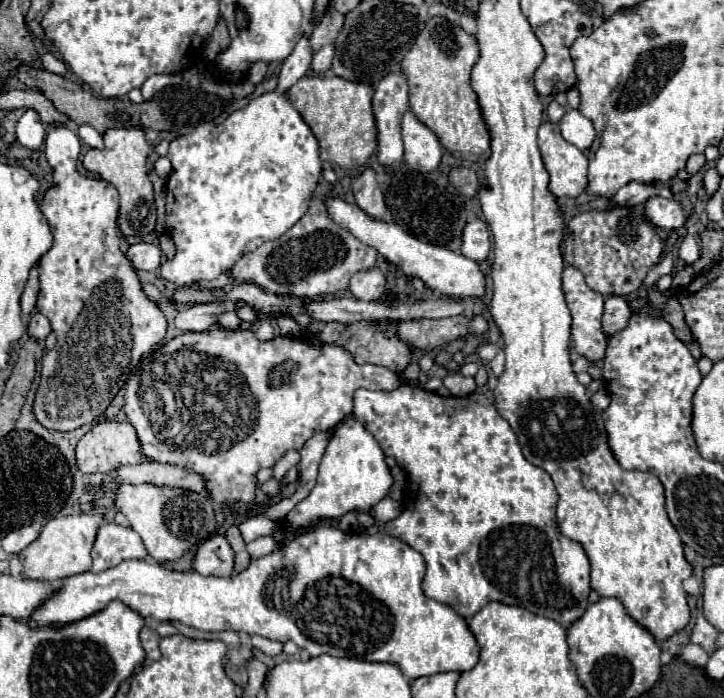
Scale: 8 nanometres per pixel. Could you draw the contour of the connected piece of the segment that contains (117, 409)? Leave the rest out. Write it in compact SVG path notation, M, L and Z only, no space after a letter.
M123 390L115 396L115 400L111 402L111 406L105 410L105 414L103 414L99 420L115 420L115 422L123 422L123 420L125 420L125 414L121 412L121 406L123 406Z

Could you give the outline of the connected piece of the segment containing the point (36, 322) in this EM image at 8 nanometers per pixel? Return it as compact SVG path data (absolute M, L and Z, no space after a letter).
M33 312L33 314L31 314L29 334L31 334L33 338L37 338L39 342L43 342L43 340L51 334L51 324L49 324L49 320L47 320L41 312Z

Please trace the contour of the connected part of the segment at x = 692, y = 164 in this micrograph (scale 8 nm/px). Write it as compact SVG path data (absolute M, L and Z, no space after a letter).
M695 154L695 156L691 156L691 158L687 160L687 172L689 172L689 174L697 174L697 172L703 170L705 166L707 166L707 160L705 160L703 154Z

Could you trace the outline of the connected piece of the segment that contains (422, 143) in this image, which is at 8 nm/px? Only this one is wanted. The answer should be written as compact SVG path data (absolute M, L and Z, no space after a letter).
M413 112L403 114L401 136L405 144L405 162L415 172L433 172L441 162L441 142Z

